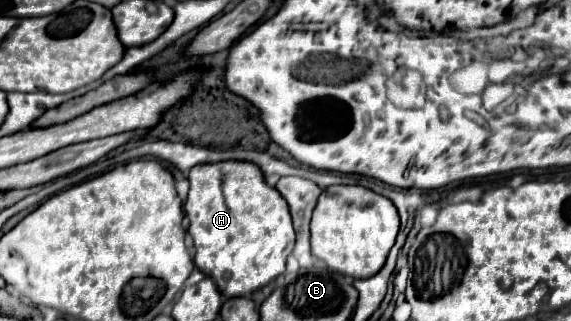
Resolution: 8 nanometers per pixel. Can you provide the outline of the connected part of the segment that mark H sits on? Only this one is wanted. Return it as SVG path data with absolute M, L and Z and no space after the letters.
M217 162L201 164L189 172L189 196L185 202L189 228L187 232L195 244L195 266L213 282L225 296L249 296L251 292L267 286L271 280L285 272L287 256L295 246L295 230L291 224L291 214L285 198L263 180L261 170L251 162Z

